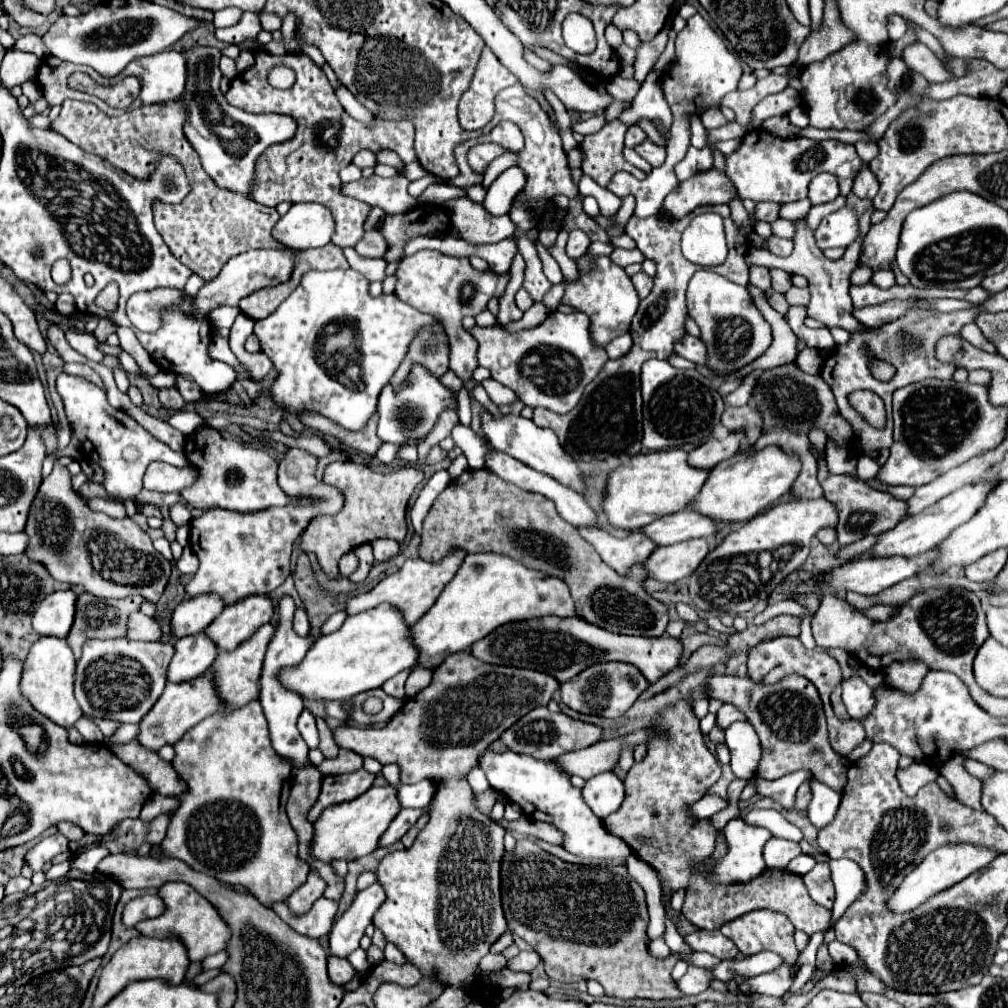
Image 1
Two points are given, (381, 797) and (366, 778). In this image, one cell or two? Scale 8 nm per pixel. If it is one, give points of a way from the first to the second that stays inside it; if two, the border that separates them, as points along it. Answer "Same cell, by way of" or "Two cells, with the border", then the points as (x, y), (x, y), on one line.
Two cells, with the border (313, 823), (317, 822), (320, 814), (325, 809), (336, 804), (343, 804), (344, 802), (354, 800), (354, 798), (364, 795), (364, 792), (373, 787)

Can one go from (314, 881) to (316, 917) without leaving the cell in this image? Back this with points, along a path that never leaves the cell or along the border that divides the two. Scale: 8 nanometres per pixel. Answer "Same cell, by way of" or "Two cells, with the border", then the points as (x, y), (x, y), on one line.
Two cells, with the border (285, 901), (288, 908), (295, 915), (304, 915), (312, 909), (314, 902), (324, 895)

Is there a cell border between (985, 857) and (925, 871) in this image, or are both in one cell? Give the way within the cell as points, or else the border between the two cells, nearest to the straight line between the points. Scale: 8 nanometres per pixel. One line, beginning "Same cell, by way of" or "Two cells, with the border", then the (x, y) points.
Same cell, by way of (956, 874)

